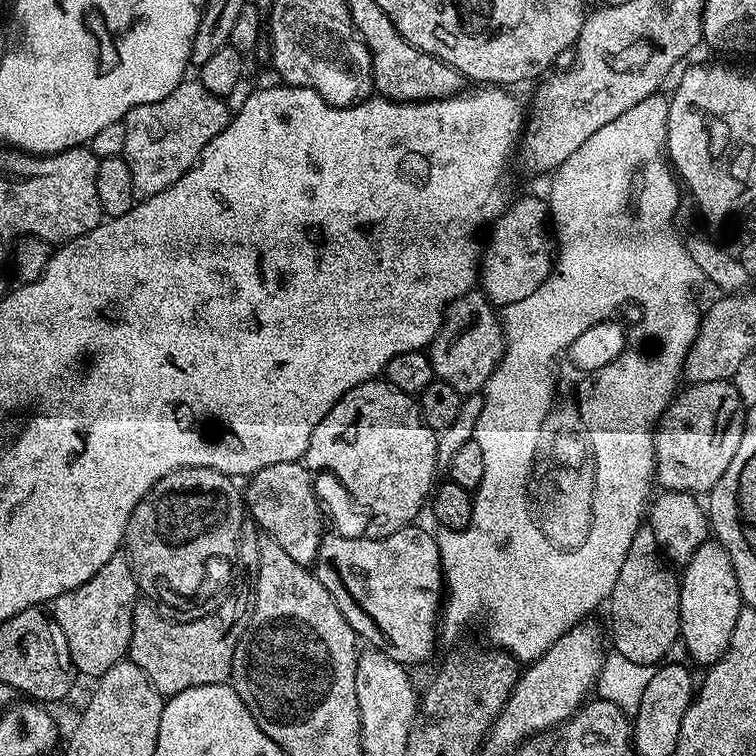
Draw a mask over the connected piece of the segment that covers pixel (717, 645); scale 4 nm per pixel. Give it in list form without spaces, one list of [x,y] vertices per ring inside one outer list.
[[[718,542],[703,544],[688,560],[680,580],[680,640],[682,648],[703,666],[717,664],[730,646],[734,622],[742,607],[738,578],[724,547]]]

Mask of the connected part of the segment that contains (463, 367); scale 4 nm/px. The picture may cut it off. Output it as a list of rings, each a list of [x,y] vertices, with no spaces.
[[[479,291],[457,296],[444,313],[444,325],[432,339],[430,359],[435,379],[454,386],[461,394],[476,394],[500,361],[504,352],[502,320],[497,309]]]

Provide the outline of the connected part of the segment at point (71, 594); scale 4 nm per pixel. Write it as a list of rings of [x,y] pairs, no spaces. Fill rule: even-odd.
[[[117,554],[82,586],[66,590],[51,601],[50,615],[62,626],[66,634],[66,646],[70,650],[72,667],[84,676],[99,678],[106,674],[128,654],[132,641],[132,615],[138,603],[138,585],[127,555]]]

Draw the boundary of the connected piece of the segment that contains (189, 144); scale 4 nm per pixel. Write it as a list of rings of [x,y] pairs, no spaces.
[[[185,78],[166,98],[134,106],[122,121],[126,130],[123,158],[130,166],[130,182],[140,200],[150,198],[178,182],[198,162],[202,150],[230,119],[225,97],[210,94],[199,79]]]

